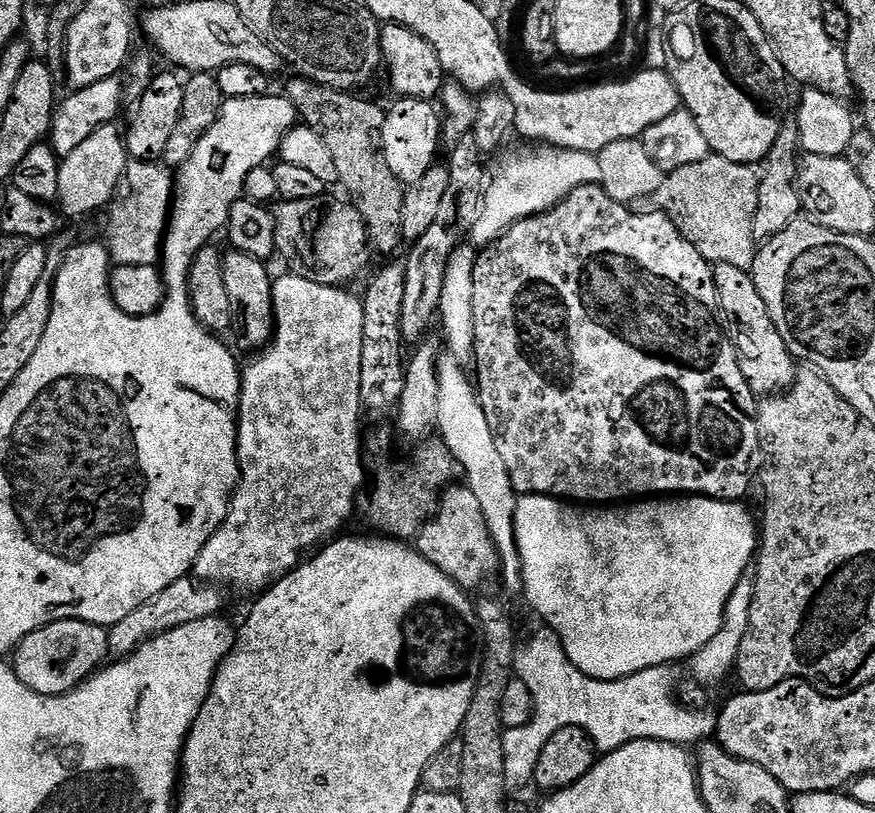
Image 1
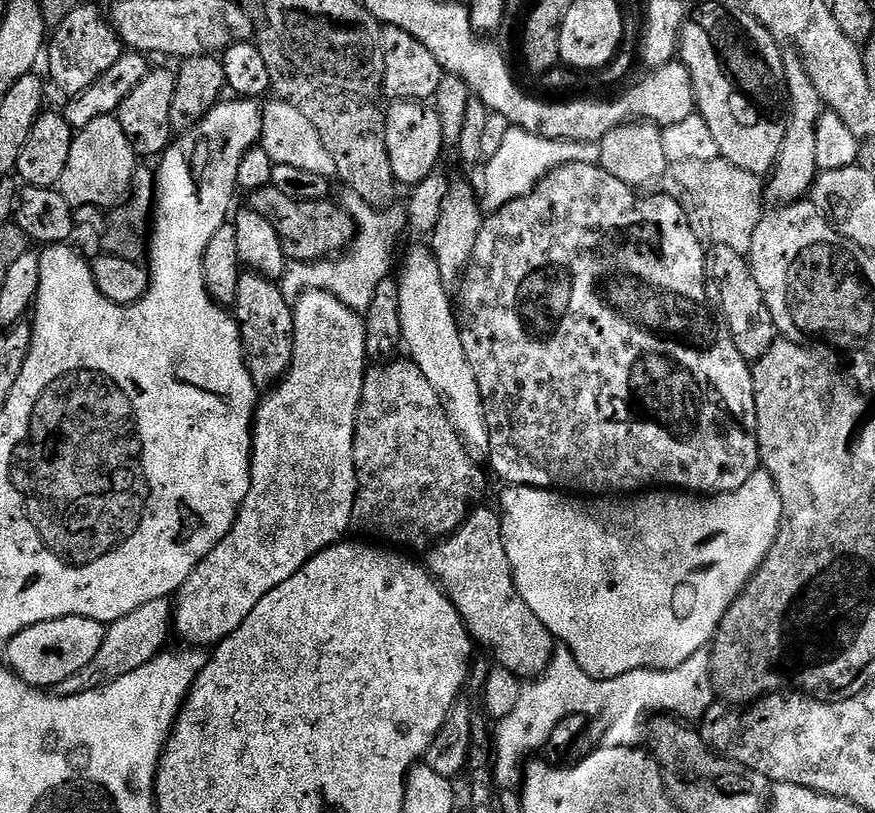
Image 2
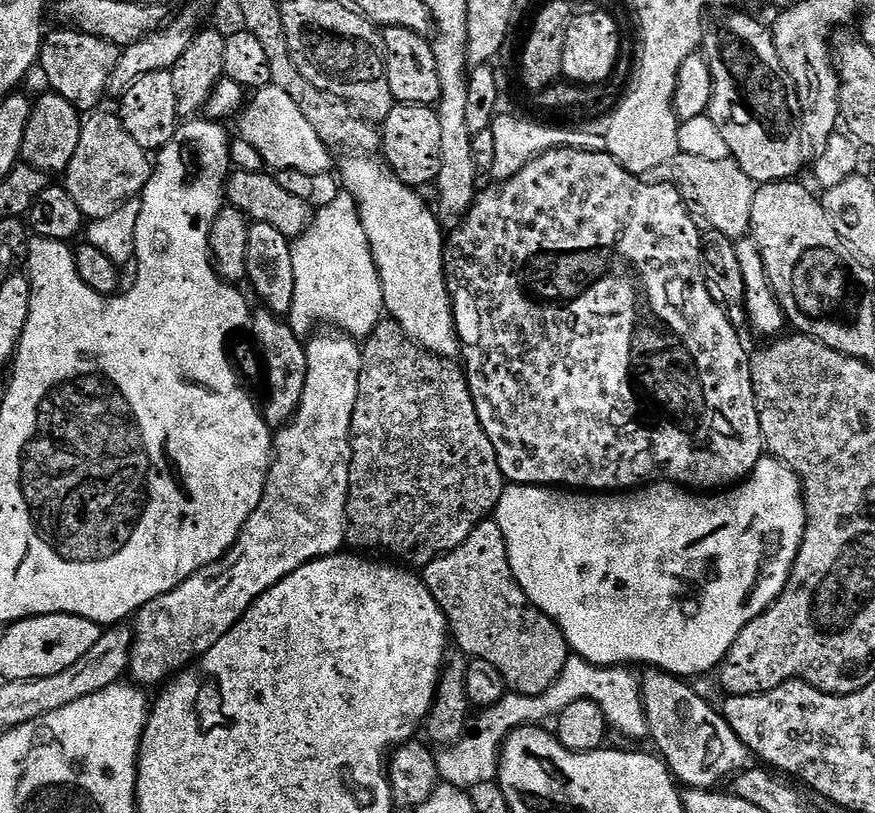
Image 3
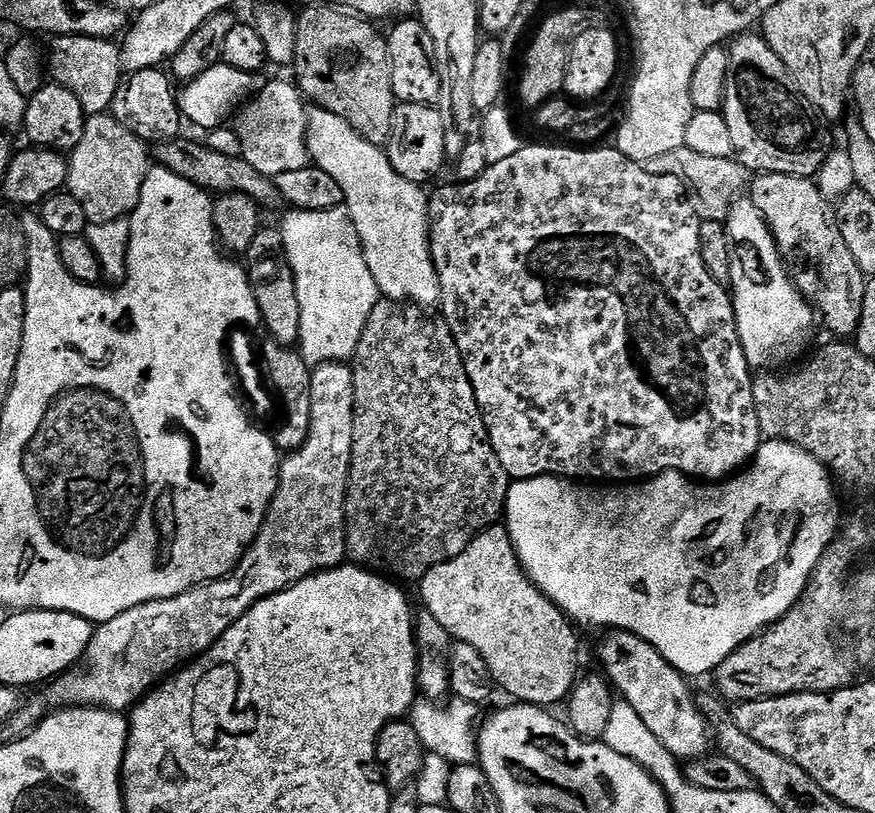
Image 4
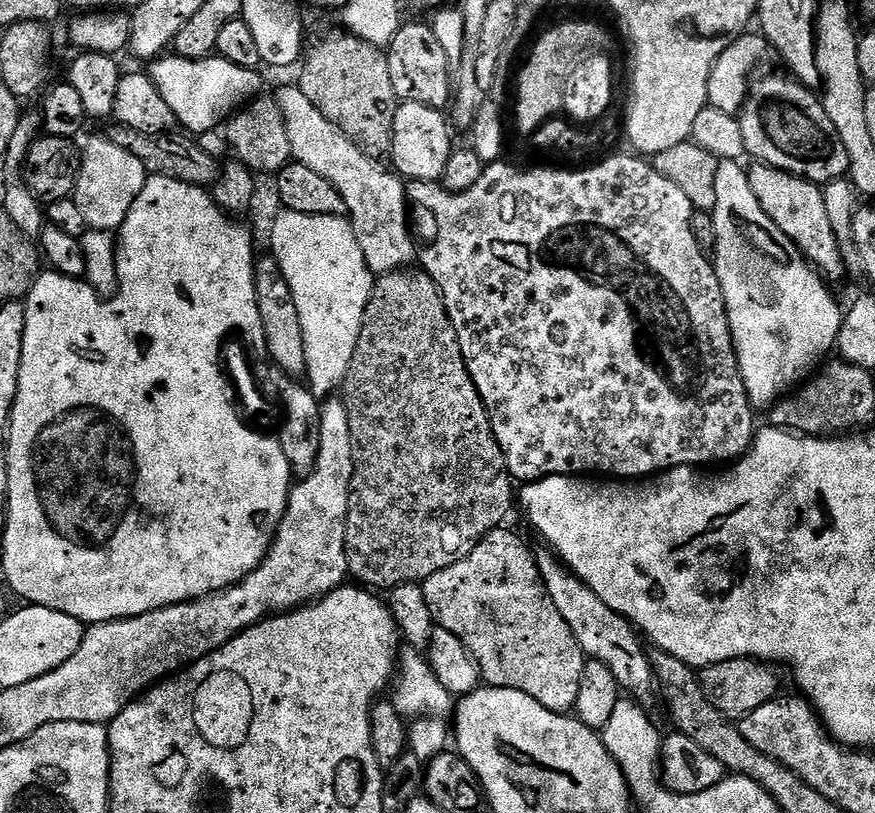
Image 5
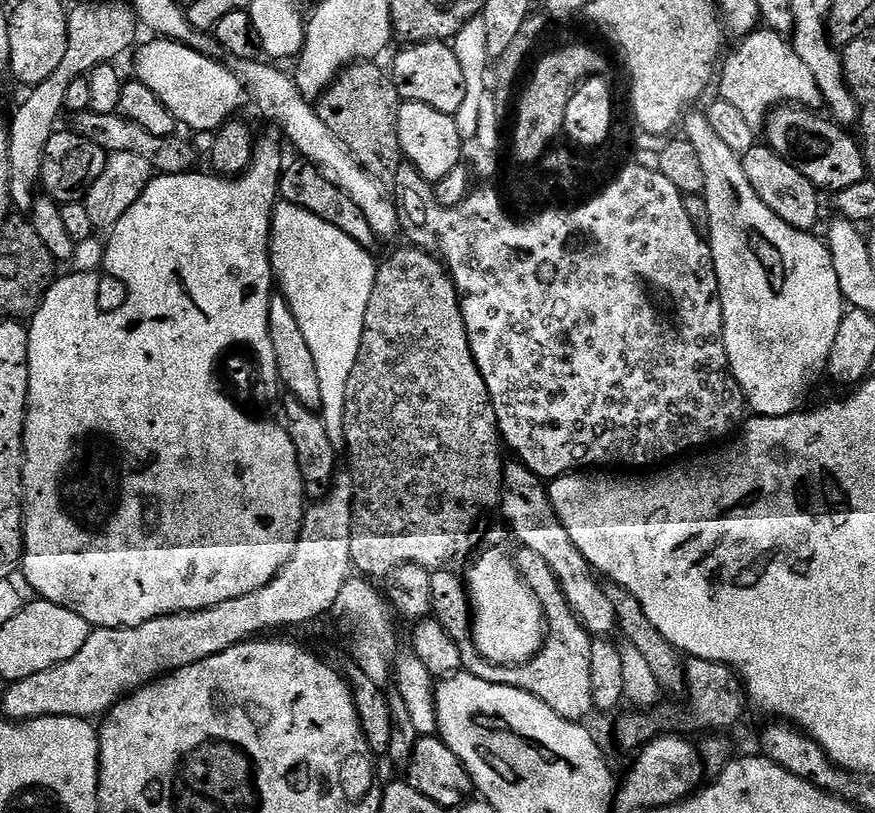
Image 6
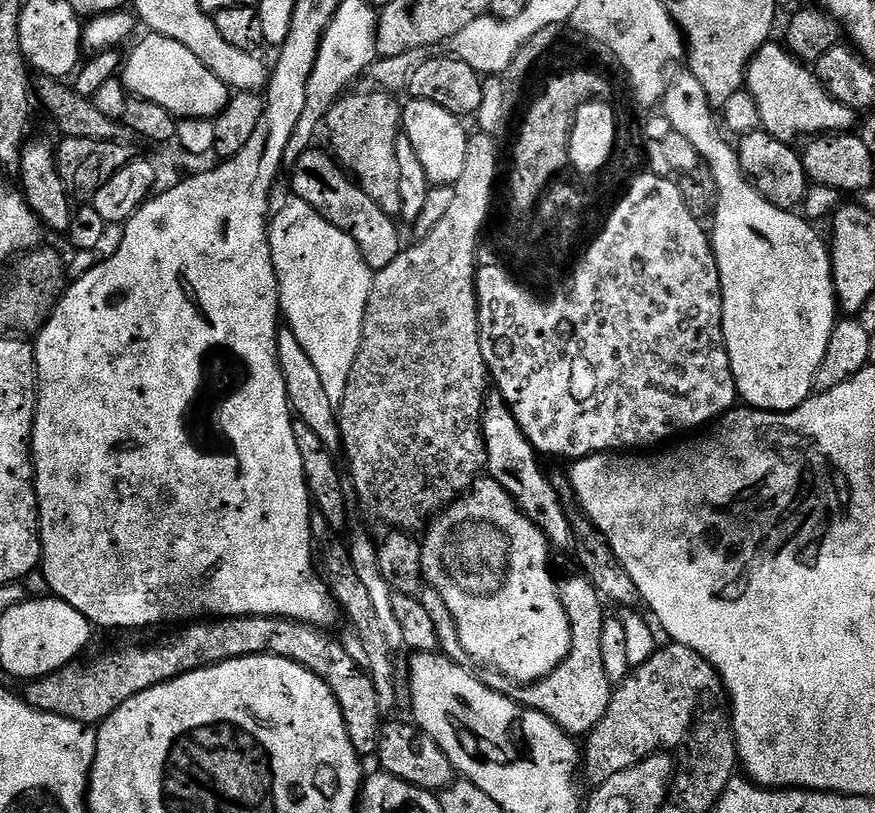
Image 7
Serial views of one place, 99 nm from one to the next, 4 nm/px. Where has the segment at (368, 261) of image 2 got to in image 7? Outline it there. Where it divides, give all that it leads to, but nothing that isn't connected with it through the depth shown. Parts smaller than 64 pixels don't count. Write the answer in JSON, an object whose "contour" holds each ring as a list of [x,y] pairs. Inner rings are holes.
{"contour":[[[295,198],[273,211],[268,225],[270,254],[280,287],[280,311],[283,323],[298,338],[302,350],[310,357],[310,363],[318,369],[322,386],[330,402],[339,405],[346,398],[346,382],[350,382],[350,370],[354,370],[354,358],[358,358],[358,346],[362,342],[362,322],[366,314],[366,302],[370,298],[373,271],[366,266],[354,238],[338,226],[326,222],[318,210]]]}

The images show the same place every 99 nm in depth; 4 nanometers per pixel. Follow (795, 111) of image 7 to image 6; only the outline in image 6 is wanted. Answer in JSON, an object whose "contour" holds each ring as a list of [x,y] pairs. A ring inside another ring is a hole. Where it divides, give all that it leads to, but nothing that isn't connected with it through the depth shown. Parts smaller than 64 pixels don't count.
{"contour":[[[757,30],[748,33],[739,41],[740,44],[732,53],[727,53],[726,59],[723,61],[722,67],[718,72],[718,84],[720,80],[719,95],[726,101],[730,102],[730,106],[740,111],[746,118],[746,122],[750,122],[750,126],[759,129],[761,125],[767,121],[770,113],[781,106],[799,106],[809,110],[816,110],[824,103],[824,98],[818,88],[818,82],[814,82],[810,70],[806,67],[806,62],[802,62],[802,58],[798,58],[798,54],[792,49],[791,43],[781,33],[771,30]]]}

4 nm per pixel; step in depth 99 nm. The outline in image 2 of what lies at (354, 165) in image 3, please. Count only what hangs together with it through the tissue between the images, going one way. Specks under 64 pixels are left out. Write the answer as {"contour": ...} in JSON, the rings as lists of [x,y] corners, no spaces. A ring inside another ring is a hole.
{"contour":[[[431,247],[416,248],[413,252],[405,254],[398,281],[402,344],[405,349],[408,347],[407,355],[418,366],[418,370],[426,374],[430,386],[434,386],[448,412],[450,422],[455,426],[456,433],[464,439],[469,452],[480,458],[487,457],[490,434],[484,415],[482,394],[478,390],[478,378],[474,378],[474,370],[470,370],[462,339],[462,328],[458,323],[457,313],[456,316],[452,313],[454,300],[453,297],[452,300],[448,297],[449,285],[444,284],[442,280]]]}

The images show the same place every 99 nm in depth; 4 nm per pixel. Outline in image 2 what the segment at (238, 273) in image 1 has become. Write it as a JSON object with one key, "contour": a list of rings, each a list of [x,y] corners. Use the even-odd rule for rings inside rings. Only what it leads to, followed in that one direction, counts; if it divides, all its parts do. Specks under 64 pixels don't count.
{"contour":[[[241,271],[238,278],[238,298],[230,305],[240,331],[244,347],[244,361],[250,378],[257,389],[271,390],[283,380],[290,370],[294,358],[294,314],[293,305],[284,297],[279,283],[268,280],[262,274]]]}

